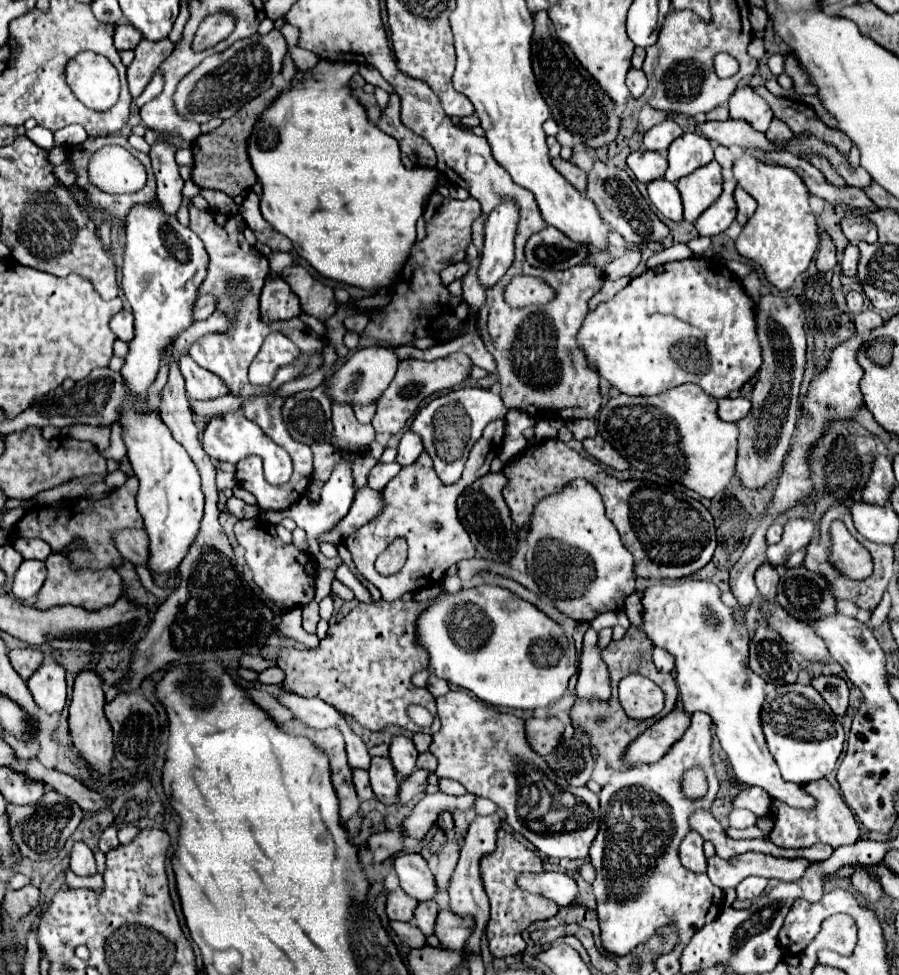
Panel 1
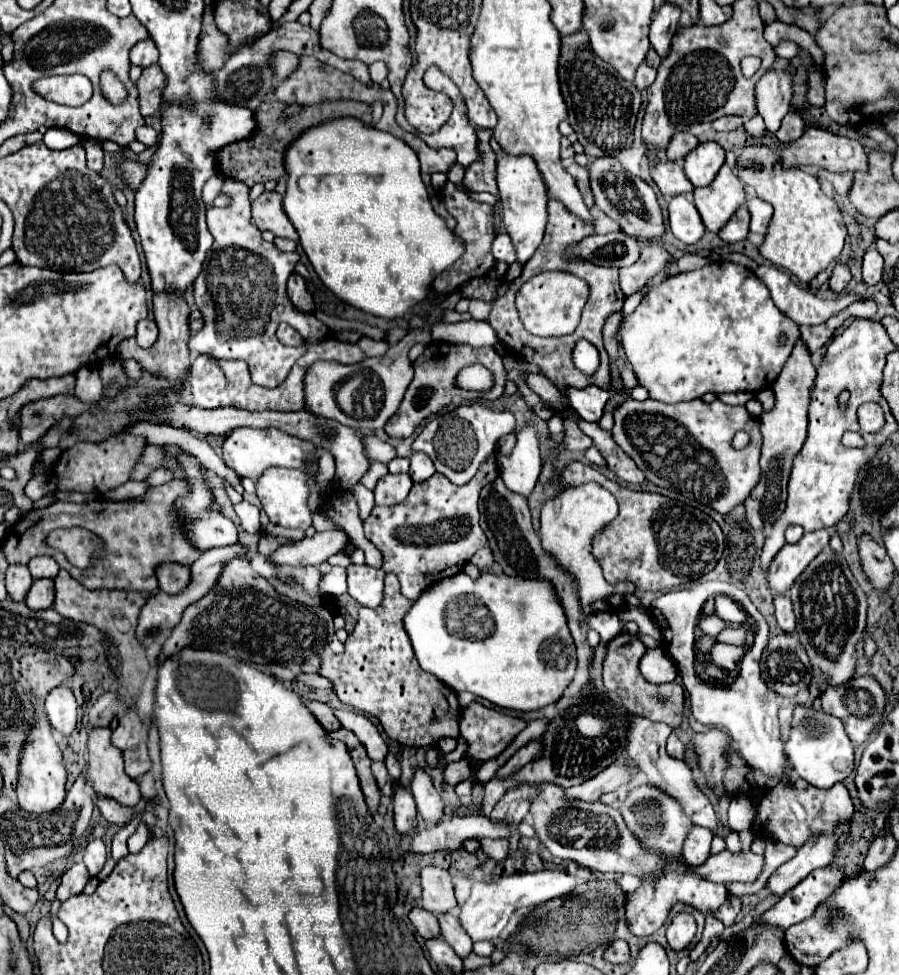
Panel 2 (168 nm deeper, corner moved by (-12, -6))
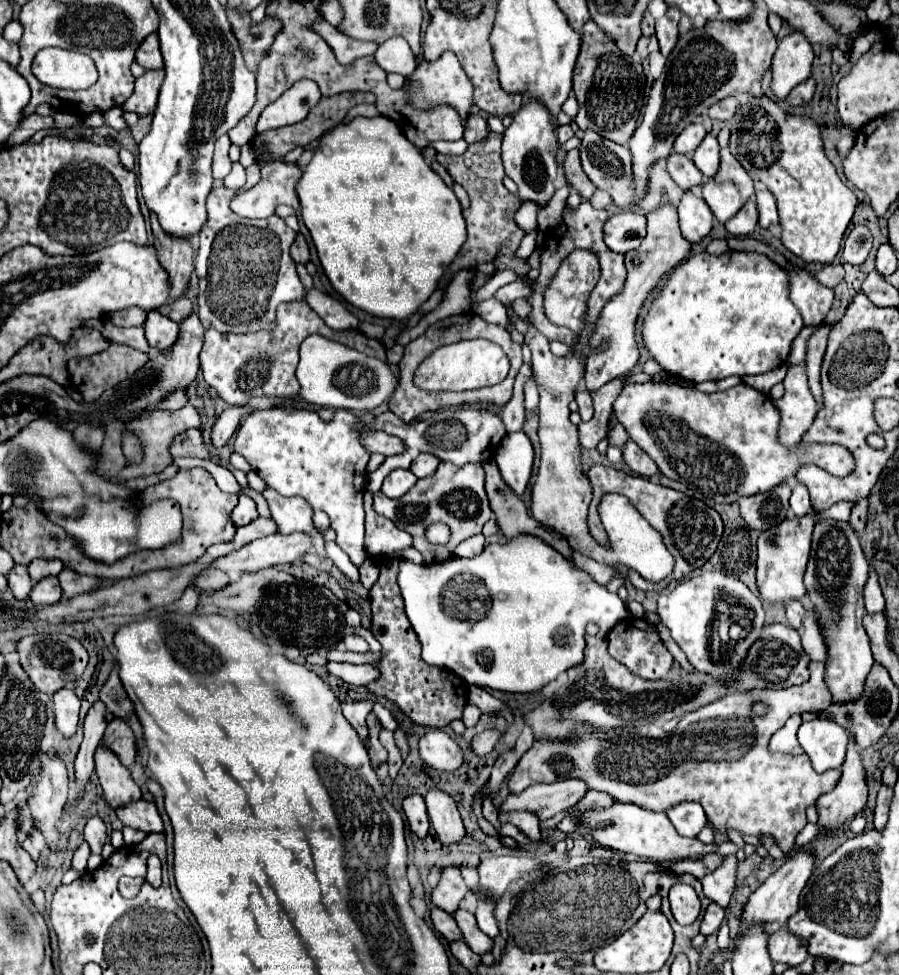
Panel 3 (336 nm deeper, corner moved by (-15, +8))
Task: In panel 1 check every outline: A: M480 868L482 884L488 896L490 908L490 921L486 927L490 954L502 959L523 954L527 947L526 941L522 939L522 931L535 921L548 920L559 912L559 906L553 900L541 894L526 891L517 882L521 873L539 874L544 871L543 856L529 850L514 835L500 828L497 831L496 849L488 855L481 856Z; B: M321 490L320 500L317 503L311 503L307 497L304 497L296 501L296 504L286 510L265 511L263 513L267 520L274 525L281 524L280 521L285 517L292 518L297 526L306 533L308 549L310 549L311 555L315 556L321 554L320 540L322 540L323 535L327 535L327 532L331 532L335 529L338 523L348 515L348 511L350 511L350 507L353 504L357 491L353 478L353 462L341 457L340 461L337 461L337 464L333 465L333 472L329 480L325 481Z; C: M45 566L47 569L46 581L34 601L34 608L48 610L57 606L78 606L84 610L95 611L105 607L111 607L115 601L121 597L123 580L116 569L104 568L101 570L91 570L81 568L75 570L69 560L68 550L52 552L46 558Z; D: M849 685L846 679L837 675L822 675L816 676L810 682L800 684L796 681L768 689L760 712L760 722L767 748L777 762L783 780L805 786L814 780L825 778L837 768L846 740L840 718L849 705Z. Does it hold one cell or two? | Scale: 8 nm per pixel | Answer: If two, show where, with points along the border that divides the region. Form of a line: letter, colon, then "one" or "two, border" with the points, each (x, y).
A: one
B: one
C: one
D: two, border (810, 682), (824, 702), (840, 717)

